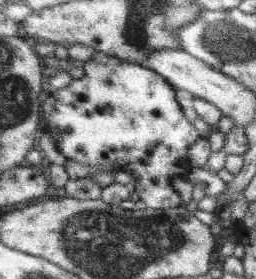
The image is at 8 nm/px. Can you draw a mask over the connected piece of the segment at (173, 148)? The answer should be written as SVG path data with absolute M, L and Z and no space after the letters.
M112 55L106 64L91 58L84 67L84 78L52 91L44 101L45 129L56 133L60 153L85 166L106 168L110 164L134 175L137 198L149 208L183 207L184 200L170 181L191 174L189 153L202 137L186 118L176 87L150 67Z

